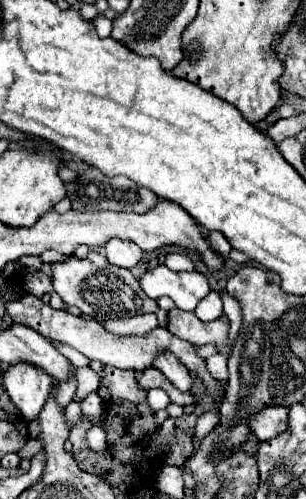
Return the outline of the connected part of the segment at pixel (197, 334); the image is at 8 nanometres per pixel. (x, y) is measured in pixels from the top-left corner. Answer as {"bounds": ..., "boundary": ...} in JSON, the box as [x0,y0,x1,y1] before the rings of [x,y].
{"bounds":[168,309,230,353],"boundary":[[[172,309],[170,311],[170,325],[168,331],[172,331],[176,337],[192,343],[192,345],[206,345],[212,343],[220,353],[230,353],[230,337],[228,337],[228,317],[222,315],[220,319],[212,323],[200,321],[194,313],[182,311],[182,309]]]}

